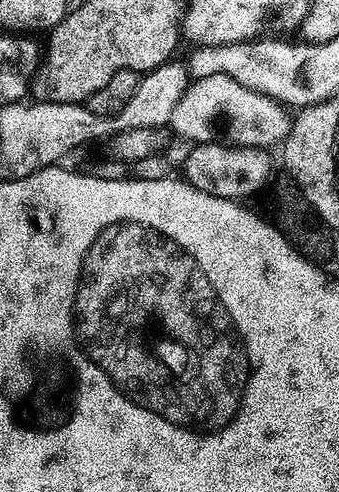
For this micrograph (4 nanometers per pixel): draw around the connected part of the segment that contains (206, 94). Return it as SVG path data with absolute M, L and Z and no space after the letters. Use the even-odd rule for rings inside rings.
M226 75L193 79L171 110L168 126L172 134L193 139L194 144L208 143L214 138L213 126L217 119L229 122L230 140L249 147L268 148L268 143L280 144L288 135L291 115L282 104L265 95L250 97L243 85ZM286 111L286 112L285 112Z

